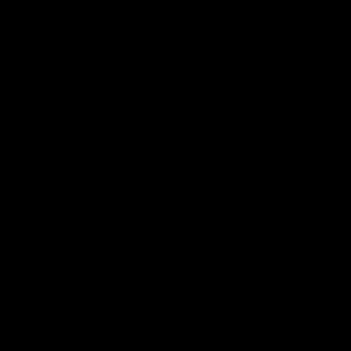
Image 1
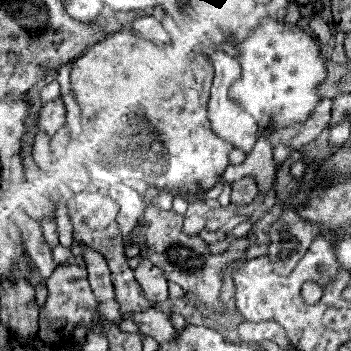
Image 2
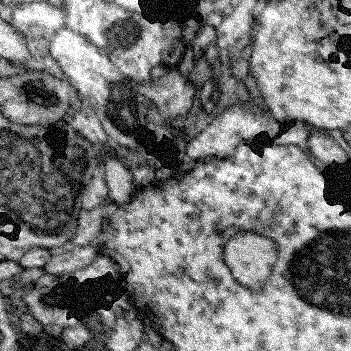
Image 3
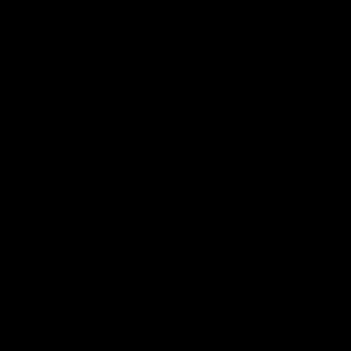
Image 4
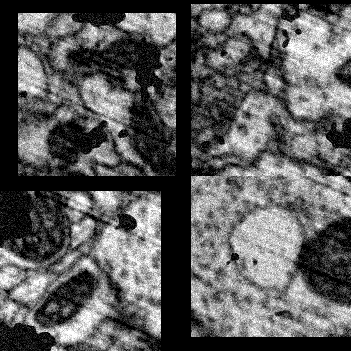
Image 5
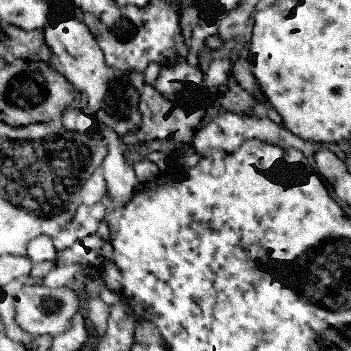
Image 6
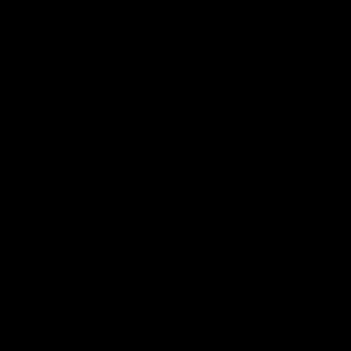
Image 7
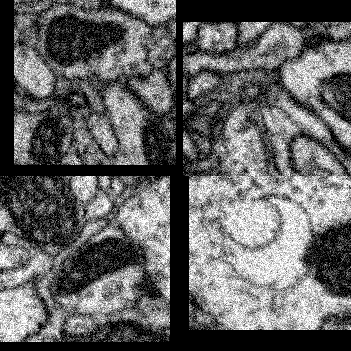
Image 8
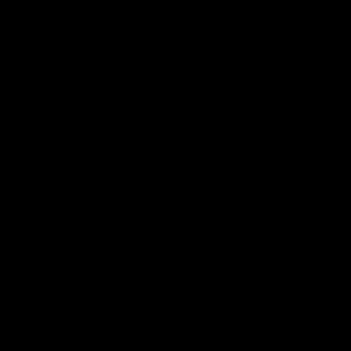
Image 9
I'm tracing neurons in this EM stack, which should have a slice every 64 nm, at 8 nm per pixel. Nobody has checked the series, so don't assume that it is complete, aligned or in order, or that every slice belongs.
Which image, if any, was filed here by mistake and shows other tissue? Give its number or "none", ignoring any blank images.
2

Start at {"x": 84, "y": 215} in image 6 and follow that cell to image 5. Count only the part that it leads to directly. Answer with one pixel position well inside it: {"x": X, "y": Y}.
{"x": 82, "y": 231}

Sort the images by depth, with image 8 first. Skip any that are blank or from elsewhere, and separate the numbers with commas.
8, 5, 3, 6

